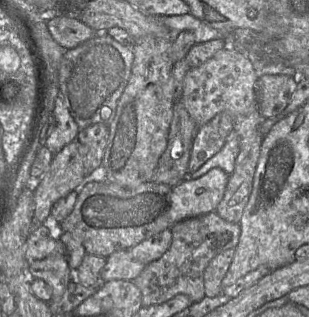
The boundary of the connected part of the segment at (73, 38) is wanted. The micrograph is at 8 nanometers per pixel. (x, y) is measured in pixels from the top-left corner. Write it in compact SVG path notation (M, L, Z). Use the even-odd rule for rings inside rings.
M54 16L47 21L52 37L65 49L72 49L97 34L80 19L66 16Z

